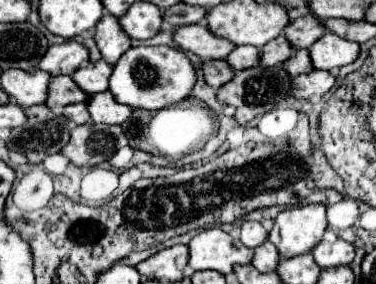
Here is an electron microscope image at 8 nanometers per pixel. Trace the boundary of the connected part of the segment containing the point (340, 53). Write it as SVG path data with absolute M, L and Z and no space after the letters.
M324 33L310 49L310 61L314 69L332 71L352 63L358 57L360 45L348 39L342 39L332 33Z

